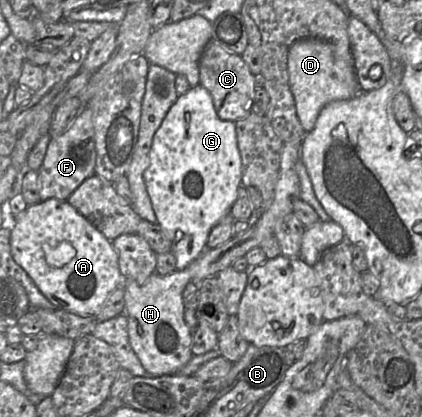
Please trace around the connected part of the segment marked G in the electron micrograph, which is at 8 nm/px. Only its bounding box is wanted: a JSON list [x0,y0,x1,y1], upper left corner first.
[144,84,242,270]

